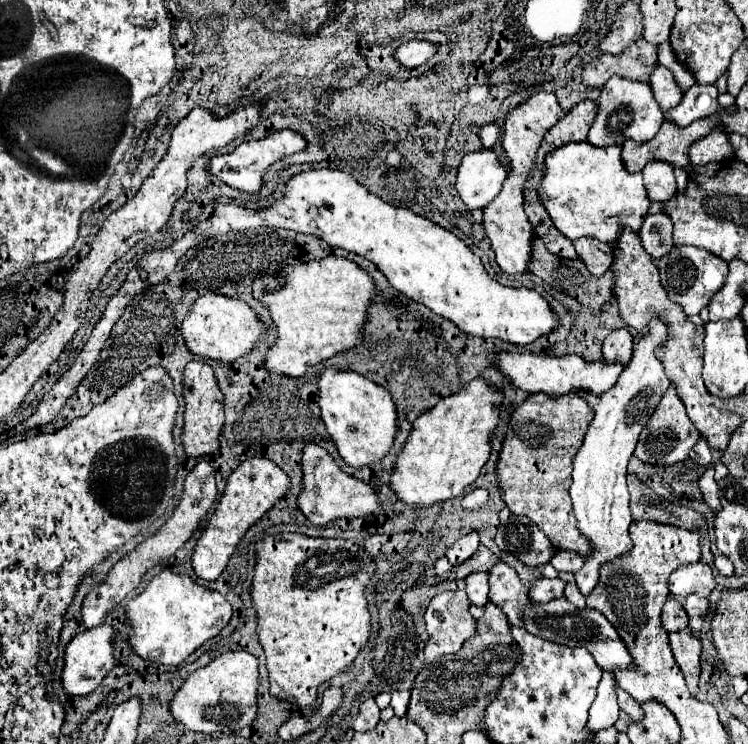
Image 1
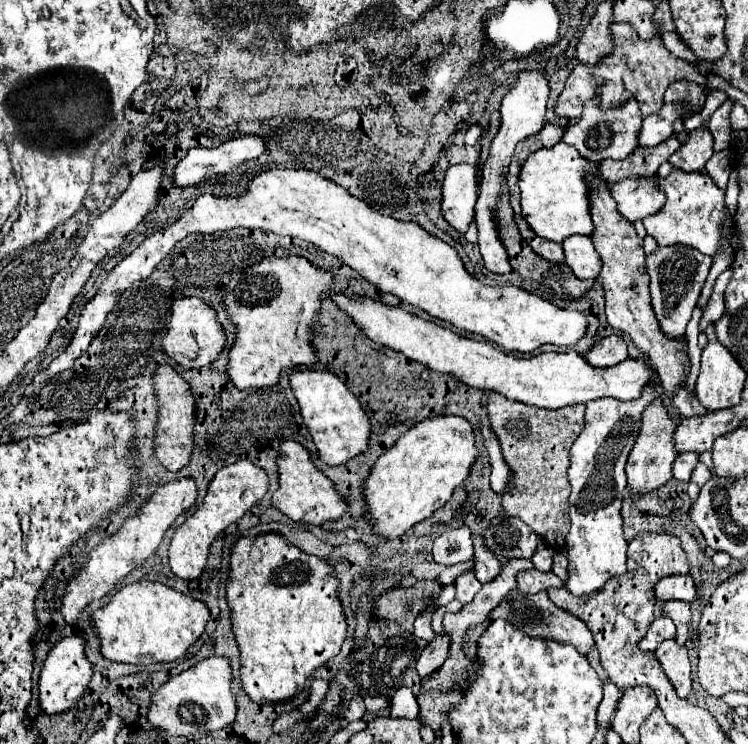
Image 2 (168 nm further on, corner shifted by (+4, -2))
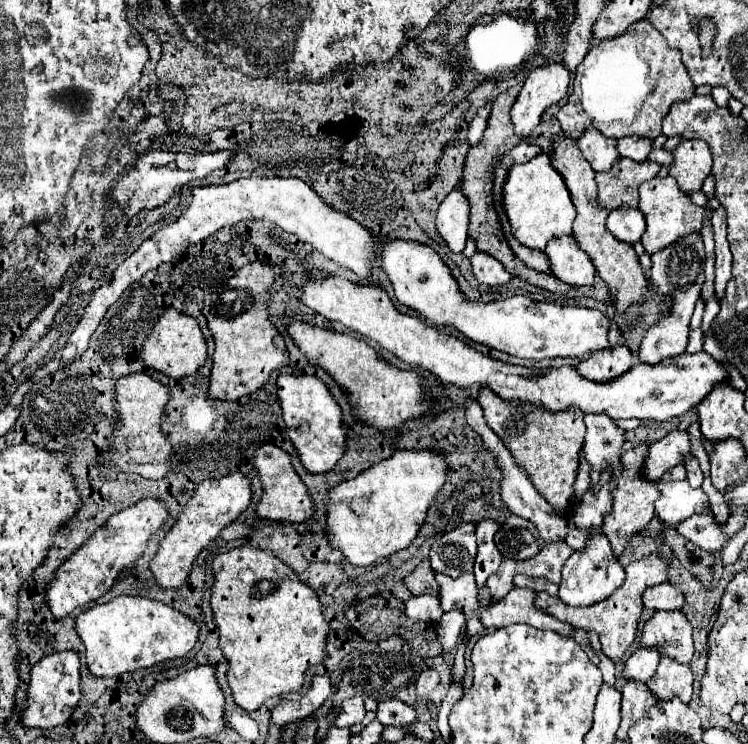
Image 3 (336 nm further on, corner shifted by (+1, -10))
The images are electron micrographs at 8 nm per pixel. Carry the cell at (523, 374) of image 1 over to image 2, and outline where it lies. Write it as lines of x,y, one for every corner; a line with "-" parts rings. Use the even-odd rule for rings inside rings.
331,294
331,298
339,304
339,308
349,310
349,314
373,342
389,346
405,354
409,360
417,360
437,372
449,372
469,386
503,394
509,400
517,400
527,406
555,410
571,404
587,404
589,400
597,400
603,396
631,400
639,396
639,390
647,382
657,382
649,366
641,360
627,358
611,368
595,368
587,364
583,354
577,354
573,350
561,354
547,352
533,358
519,358
493,348
489,342
463,338
447,328
409,314
403,308
385,306
379,300
357,296
349,298
345,294

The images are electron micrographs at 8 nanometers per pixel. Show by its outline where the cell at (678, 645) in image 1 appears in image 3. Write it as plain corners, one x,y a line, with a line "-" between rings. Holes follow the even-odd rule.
662,658
654,678
648,682
648,688
658,700
678,696
688,704
692,696
692,670
688,664
682,666
670,658

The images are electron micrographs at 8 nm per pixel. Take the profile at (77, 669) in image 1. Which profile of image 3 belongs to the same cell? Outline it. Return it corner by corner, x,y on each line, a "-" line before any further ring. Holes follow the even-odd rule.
74,650
54,652
36,662
30,670
26,688
26,708
22,712
24,728
54,728
66,724
80,700
80,658

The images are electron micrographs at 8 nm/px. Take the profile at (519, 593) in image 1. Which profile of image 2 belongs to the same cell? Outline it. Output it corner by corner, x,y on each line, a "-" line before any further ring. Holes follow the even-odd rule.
479,536
473,538
473,546
475,546
475,576
479,578
481,584
487,584
491,582
491,578
497,578
501,574
501,564
483,546
483,540

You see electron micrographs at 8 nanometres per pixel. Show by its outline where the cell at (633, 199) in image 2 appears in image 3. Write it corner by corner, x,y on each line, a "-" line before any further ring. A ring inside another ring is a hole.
622,208
622,210
612,210
606,218
606,230
620,242
626,242
630,246
634,246
640,236
644,234
646,222
642,218
640,210
630,210
630,208

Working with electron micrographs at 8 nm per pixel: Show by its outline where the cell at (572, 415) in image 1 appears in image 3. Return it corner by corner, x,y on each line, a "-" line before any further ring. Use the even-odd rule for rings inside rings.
480,388
478,402
484,408
484,418
488,426
502,438
504,446
528,472
536,490
554,508
568,508
578,470
578,452
586,434
586,426
582,420
584,414
574,408
550,412
544,410
540,404
532,404
526,400
502,400
488,388

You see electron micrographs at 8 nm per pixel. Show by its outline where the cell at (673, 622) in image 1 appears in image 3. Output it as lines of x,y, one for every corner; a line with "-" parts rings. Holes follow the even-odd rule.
634,650
630,658
624,662
622,676
626,680
636,680
636,682
648,682
656,674
656,666
660,662
660,654
654,650

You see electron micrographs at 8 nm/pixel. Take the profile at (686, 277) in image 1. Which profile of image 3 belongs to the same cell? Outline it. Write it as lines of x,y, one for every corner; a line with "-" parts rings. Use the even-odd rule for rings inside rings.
690,232
684,238
676,240
674,244
658,250
652,256
652,282
658,294
666,294
672,300
670,306
670,314
664,316
658,324
654,324
642,344
640,344
640,352
638,352
638,360
646,362
646,364
660,364
664,358
674,358
678,354
682,354
686,350
688,344
688,330
690,330
690,318
694,312
694,304
700,296
702,284
704,284
704,244
702,244
702,236
698,232

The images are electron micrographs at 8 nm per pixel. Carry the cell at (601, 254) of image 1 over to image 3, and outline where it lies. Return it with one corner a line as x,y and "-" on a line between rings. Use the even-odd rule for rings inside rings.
572,236
552,238
546,244
544,254
550,262
552,276
556,276
558,280
570,286
588,286
594,282
596,268

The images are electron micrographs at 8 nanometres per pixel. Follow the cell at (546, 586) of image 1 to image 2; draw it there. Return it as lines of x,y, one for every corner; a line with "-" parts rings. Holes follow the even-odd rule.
535,568
531,570
523,570
517,574
517,588
527,592
527,594
537,594
541,590
549,590
549,588
561,588
565,586
553,572
539,572

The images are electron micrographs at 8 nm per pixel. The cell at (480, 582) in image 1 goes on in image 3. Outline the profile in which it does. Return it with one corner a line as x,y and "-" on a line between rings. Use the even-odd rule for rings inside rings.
442,573
435,574
436,582
440,586
440,606
444,612
460,610
464,614
470,614
478,608
478,586
474,582
474,574
462,574
460,578
450,578

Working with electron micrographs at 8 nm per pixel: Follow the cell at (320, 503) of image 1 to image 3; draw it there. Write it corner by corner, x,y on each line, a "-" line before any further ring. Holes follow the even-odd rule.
262,444
256,452
254,452
254,462
252,462
260,482
262,482
262,498
256,504
256,514
258,518
264,520
274,520
274,522
306,522
308,518
312,518
312,498
306,492
306,486
302,484
302,480
296,476
290,456
274,446
274,444

